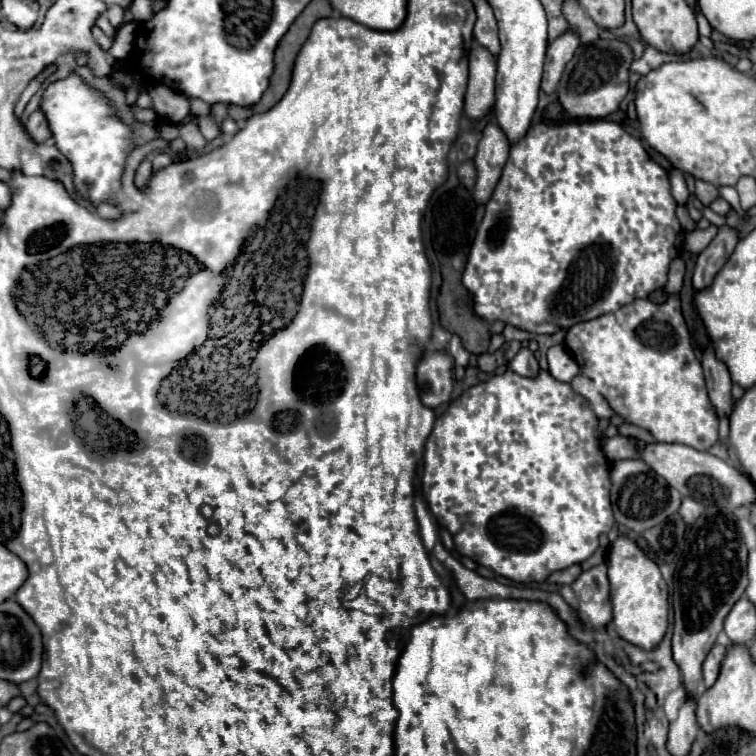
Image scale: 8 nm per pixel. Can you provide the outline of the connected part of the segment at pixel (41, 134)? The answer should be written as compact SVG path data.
M34 111L28 121L24 123L28 135L32 137L32 141L36 143L44 143L46 139L50 139L50 129L48 129L48 123L44 119L44 113L42 111Z

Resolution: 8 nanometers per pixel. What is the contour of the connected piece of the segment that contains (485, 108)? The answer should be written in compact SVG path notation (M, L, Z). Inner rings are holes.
M474 43L468 53L470 77L464 97L464 113L472 119L482 119L494 105L496 57L482 45Z

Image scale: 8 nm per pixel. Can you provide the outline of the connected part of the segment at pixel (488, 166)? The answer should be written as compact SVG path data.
M488 123L484 127L484 135L478 143L478 153L474 157L478 169L478 181L474 191L476 203L486 203L490 199L502 175L504 163L508 161L508 153L510 153L510 141L506 133L496 123Z

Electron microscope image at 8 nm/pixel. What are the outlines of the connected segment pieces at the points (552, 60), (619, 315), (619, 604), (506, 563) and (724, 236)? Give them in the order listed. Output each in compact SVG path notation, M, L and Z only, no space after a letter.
M572 31L562 33L548 45L546 63L544 63L544 75L542 75L542 91L552 93L564 73L566 63L572 59L574 51L580 45L580 37Z
M678 295L668 297L660 305L648 299L636 299L614 313L582 321L566 333L564 345L580 365L580 371L590 377L608 399L610 407L628 423L648 429L660 443L680 443L698 451L708 451L718 441L718 415L708 399L702 365L694 355Z
M620 535L608 557L608 579L610 579L610 599L614 609L614 623L622 639L652 649L656 647L668 629L668 589L658 565L626 535Z
M506 369L500 375L492 375L488 381L482 381L470 389L466 389L458 399L454 399L448 409L438 417L430 439L426 443L424 455L424 479L422 489L428 503L430 513L436 517L440 525L444 525L456 543L456 549L470 557L472 561L490 567L496 575L502 575L516 583L544 583L550 573L566 569L574 563L586 561L598 549L598 537L608 533L614 527L614 511L610 503L610 463L602 447L602 439L598 437L598 417L594 415L586 397L572 391L568 383L554 379L548 371L540 369L536 377L522 377L512 369Z
M722 225L718 229L718 235L712 239L712 243L698 255L694 277L692 277L696 291L702 291L712 285L716 273L724 267L724 263L732 255L738 239L740 237L738 237L736 229L732 229L728 225Z

